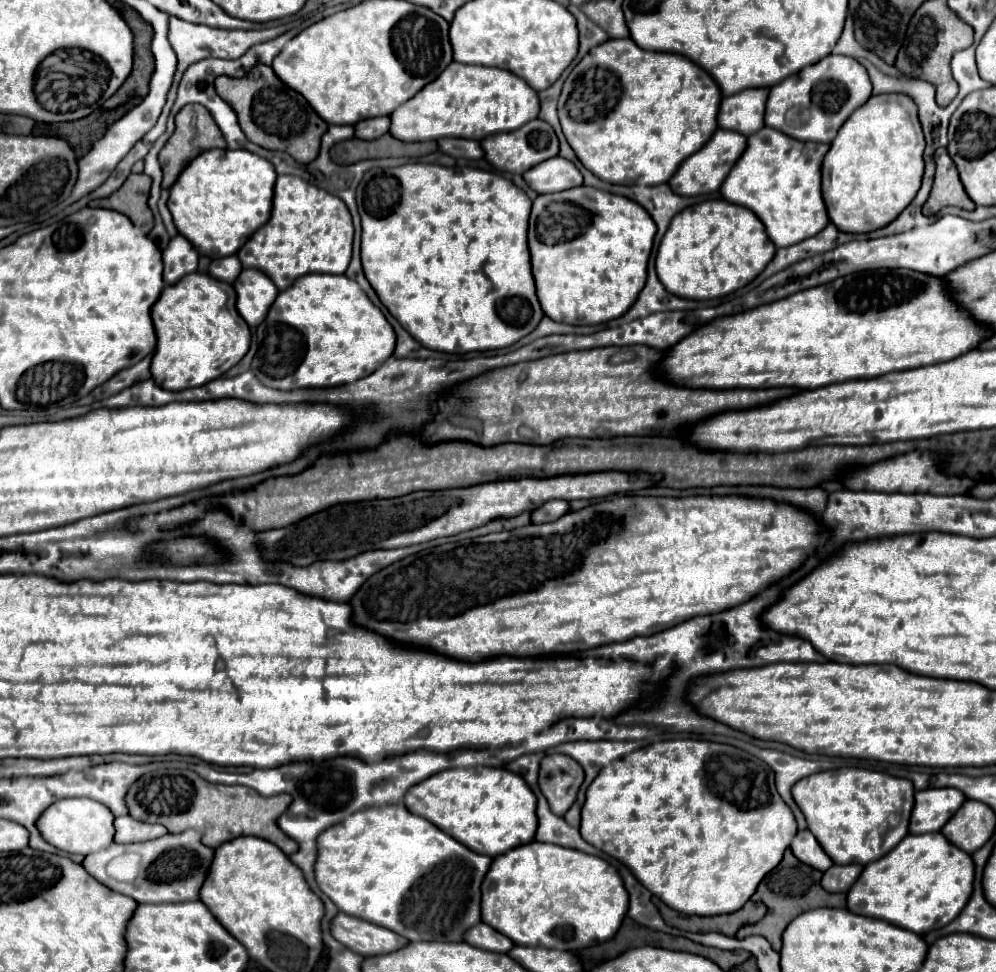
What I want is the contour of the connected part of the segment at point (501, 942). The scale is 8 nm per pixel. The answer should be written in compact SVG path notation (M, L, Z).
M478 923L476 927L472 927L472 931L468 931L468 935L464 935L464 941L478 949L488 949L488 951L496 951L496 953L508 953L514 947L514 943L508 937L504 937L502 933L498 933L496 929L492 929L486 923Z

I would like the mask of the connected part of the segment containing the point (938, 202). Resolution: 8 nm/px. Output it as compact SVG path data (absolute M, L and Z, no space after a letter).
M940 147L934 153L934 161L936 161L936 175L934 175L934 185L932 185L930 197L922 207L924 215L928 215L928 217L936 215L946 205L954 205L954 207L960 207L960 209L974 211L976 205L966 195L964 187L960 185L956 165L952 163L952 159L950 159L950 155L944 147Z

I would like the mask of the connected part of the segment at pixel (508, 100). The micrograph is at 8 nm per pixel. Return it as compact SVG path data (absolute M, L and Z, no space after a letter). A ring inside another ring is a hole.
M450 63L444 73L428 87L424 87L418 95L414 95L410 101L402 103L392 115L390 115L390 135L400 141L436 141L442 137L462 137L462 139L474 139L480 141L486 135L502 133L502 131L514 131L516 127L522 127L524 123L538 117L540 101L538 93L520 77L506 69L498 67L482 67L482 65L460 65Z

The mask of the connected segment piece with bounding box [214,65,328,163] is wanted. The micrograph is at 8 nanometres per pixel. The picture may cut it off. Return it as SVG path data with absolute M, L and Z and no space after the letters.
M256 65L240 79L218 77L214 87L216 93L236 111L240 127L244 121L244 135L248 141L270 151L284 151L300 163L310 163L318 157L320 137L328 129L328 123L318 117L300 93L286 87L268 65Z

